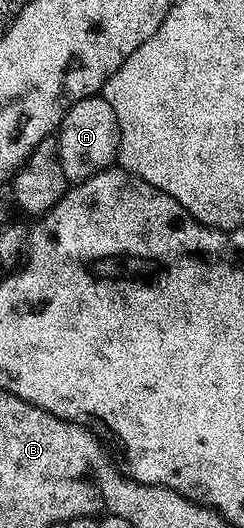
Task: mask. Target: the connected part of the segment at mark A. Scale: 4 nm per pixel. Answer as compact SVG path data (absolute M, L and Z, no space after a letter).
M86 95L80 101L75 101L66 111L66 115L60 118L58 130L58 155L62 163L62 171L66 171L66 179L69 183L79 183L98 175L103 169L111 169L117 164L120 151L120 128L118 119L114 115L114 107L106 103L103 95Z

